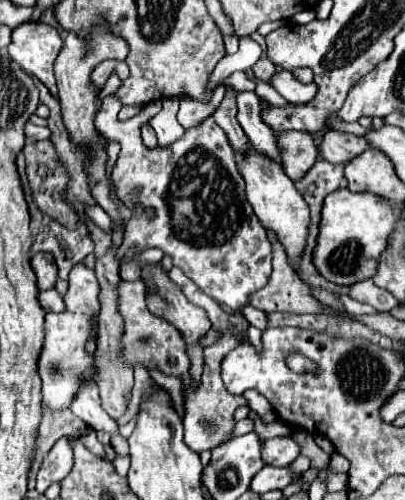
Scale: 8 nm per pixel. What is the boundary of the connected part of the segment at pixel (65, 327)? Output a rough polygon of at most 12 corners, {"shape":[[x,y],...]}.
{"shape":[[78,263],[66,311],[46,315],[38,371],[44,405],[66,409],[94,373],[84,345],[100,285]]}

